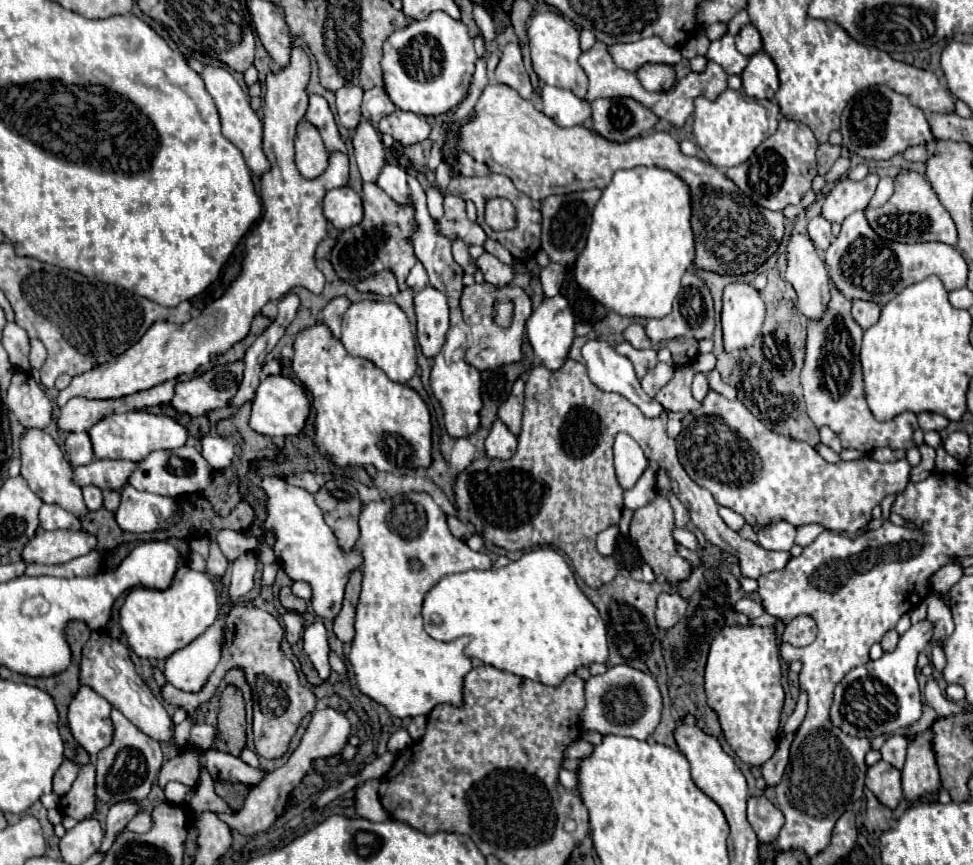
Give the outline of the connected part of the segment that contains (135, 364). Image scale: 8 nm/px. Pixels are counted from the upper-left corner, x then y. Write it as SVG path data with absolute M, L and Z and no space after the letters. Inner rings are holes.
M292 47L290 65L286 69L280 69L278 73L270 73L266 77L266 95L264 95L264 139L262 149L270 161L270 169L260 177L260 197L264 203L264 215L260 223L248 233L244 241L244 259L242 259L242 271L232 281L232 285L226 289L226 293L204 307L202 317L190 319L182 325L172 323L156 323L152 325L144 337L132 345L128 351L124 351L118 357L112 357L108 363L98 365L96 369L90 369L82 375L76 375L72 383L58 393L56 403L62 407L72 397L88 397L88 399L118 399L130 393L138 393L150 387L156 387L164 381L176 379L180 375L194 373L200 365L208 365L212 359L216 359L220 353L228 351L236 341L242 341L248 335L250 323L254 315L268 303L268 301L280 301L292 287L306 287L312 293L322 293L324 289L324 275L316 267L316 247L318 243L328 235L328 219L322 213L322 199L326 191L336 187L346 187L348 183L348 155L346 153L332 153L328 169L318 179L304 179L295 165L294 139L296 125L304 118L304 109L308 107L309 95L306 95L306 85L310 77L310 61L304 49Z

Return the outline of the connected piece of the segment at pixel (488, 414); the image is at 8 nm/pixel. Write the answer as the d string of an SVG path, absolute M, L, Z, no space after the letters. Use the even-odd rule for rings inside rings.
M524 341L522 349L524 349L524 361L502 365L498 369L490 369L482 373L482 401L484 401L484 407L480 411L482 427L492 427L492 423L496 421L496 411L506 401L508 393L512 391L514 381L526 369L530 369L534 361L534 351L528 341Z

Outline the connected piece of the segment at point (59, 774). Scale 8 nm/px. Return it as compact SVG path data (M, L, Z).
M64 759L60 769L54 773L54 793L64 795L72 787L76 773L78 773L78 765L72 763L70 759Z

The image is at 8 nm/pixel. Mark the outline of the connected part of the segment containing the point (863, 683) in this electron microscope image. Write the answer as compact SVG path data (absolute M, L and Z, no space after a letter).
M918 621L900 637L896 651L852 669L834 691L832 723L856 737L876 737L882 733L896 733L918 721L922 715L922 695L916 681L916 657L930 643L932 633L932 621Z

